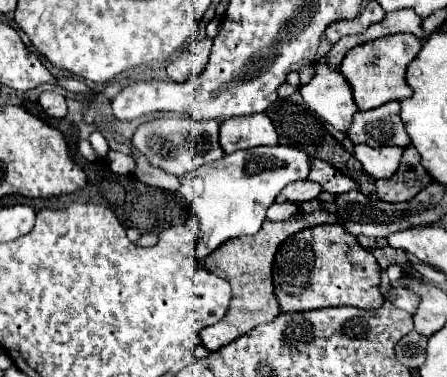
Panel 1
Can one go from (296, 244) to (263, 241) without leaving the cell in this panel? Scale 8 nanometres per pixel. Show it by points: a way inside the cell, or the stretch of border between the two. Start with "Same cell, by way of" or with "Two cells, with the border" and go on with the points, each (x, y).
Two cells, with the border (281, 312), (273, 287), (273, 263), (278, 248), (284, 240), (287, 240), (292, 234), (304, 230), (304, 228), (338, 222)

